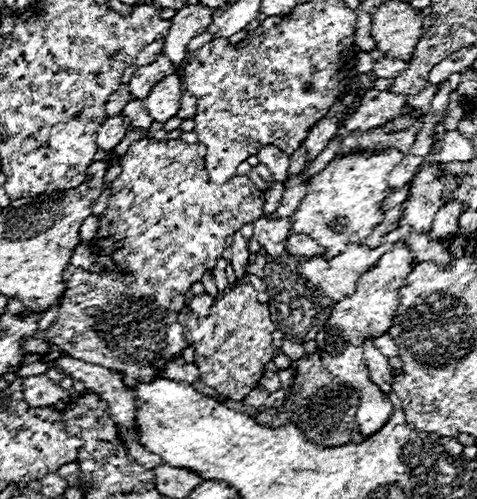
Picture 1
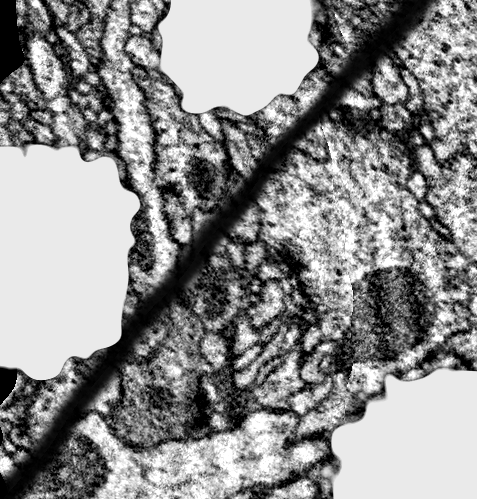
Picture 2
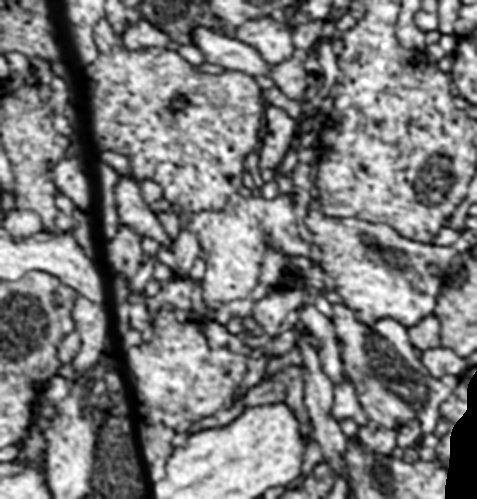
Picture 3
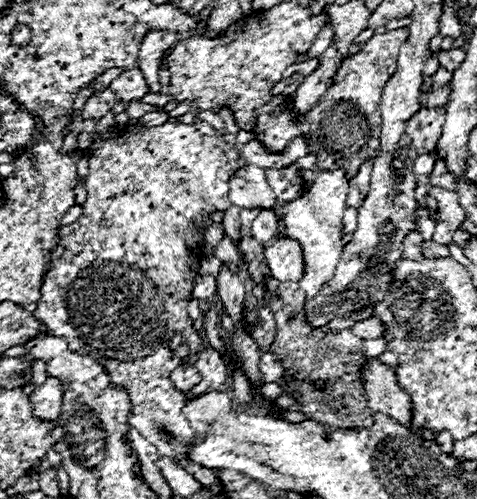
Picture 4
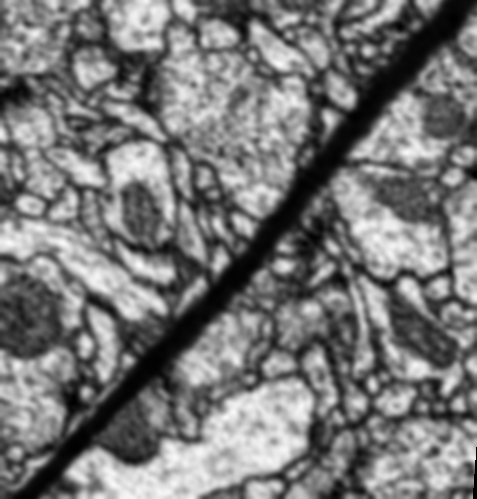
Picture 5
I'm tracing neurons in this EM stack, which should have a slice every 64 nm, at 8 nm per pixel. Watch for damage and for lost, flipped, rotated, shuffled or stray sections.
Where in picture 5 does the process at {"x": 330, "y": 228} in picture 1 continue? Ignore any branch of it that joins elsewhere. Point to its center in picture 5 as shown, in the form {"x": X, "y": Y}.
{"x": 140, "y": 199}

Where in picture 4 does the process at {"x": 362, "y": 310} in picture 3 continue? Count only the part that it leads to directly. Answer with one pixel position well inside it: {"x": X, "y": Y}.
{"x": 3, "y": 260}

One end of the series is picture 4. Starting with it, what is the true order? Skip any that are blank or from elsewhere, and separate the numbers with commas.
4, 2, 1, 5, 3

